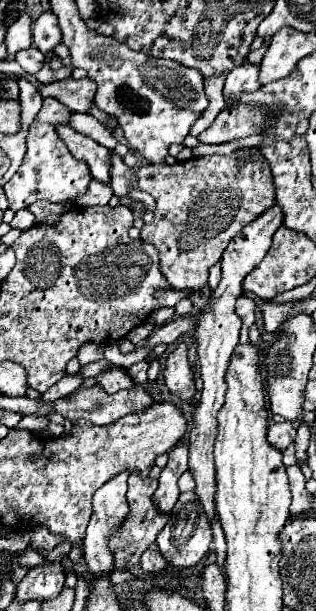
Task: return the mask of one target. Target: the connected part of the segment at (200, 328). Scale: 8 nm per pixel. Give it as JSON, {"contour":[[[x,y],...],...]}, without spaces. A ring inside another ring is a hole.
{"contour":[[[275,204],[271,206],[267,212],[263,212],[259,218],[255,218],[253,222],[248,224],[237,234],[237,238],[233,238],[233,242],[229,242],[223,258],[221,258],[221,266],[223,266],[223,278],[219,282],[219,286],[211,292],[213,304],[209,308],[203,310],[199,324],[193,333],[193,338],[199,342],[199,370],[201,370],[201,378],[205,382],[205,388],[201,390],[201,400],[195,408],[193,414],[193,422],[189,428],[189,470],[195,476],[197,488],[195,492],[199,494],[201,504],[205,506],[205,512],[209,516],[209,520],[213,520],[213,510],[215,510],[215,502],[213,502],[213,490],[215,490],[215,482],[213,482],[213,474],[215,474],[215,466],[213,466],[213,442],[217,436],[217,412],[221,410],[223,402],[225,402],[225,392],[227,392],[227,384],[225,384],[225,372],[229,366],[229,358],[235,350],[235,346],[239,344],[239,330],[241,330],[241,318],[235,314],[235,300],[243,294],[243,278],[251,272],[247,268],[255,268],[261,258],[267,254],[267,250],[271,248],[271,238],[277,232],[277,228],[283,224],[283,210]]]}

